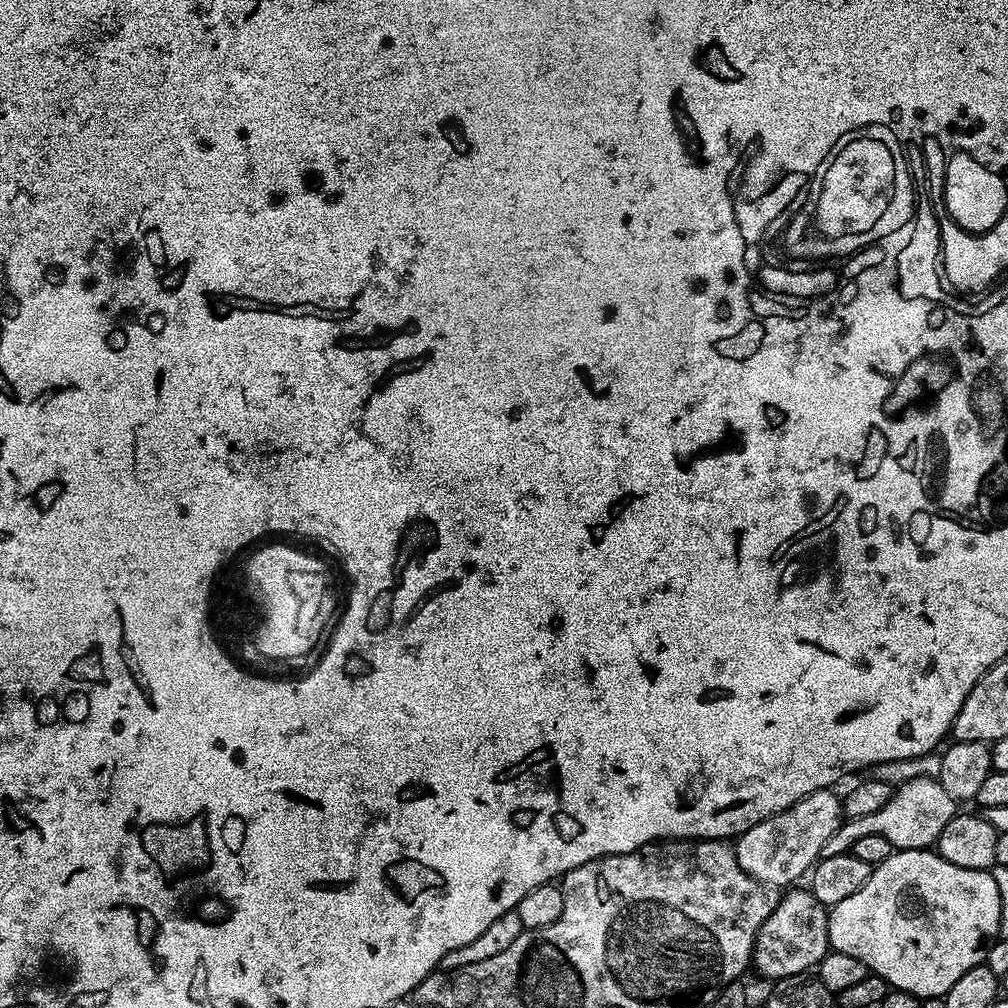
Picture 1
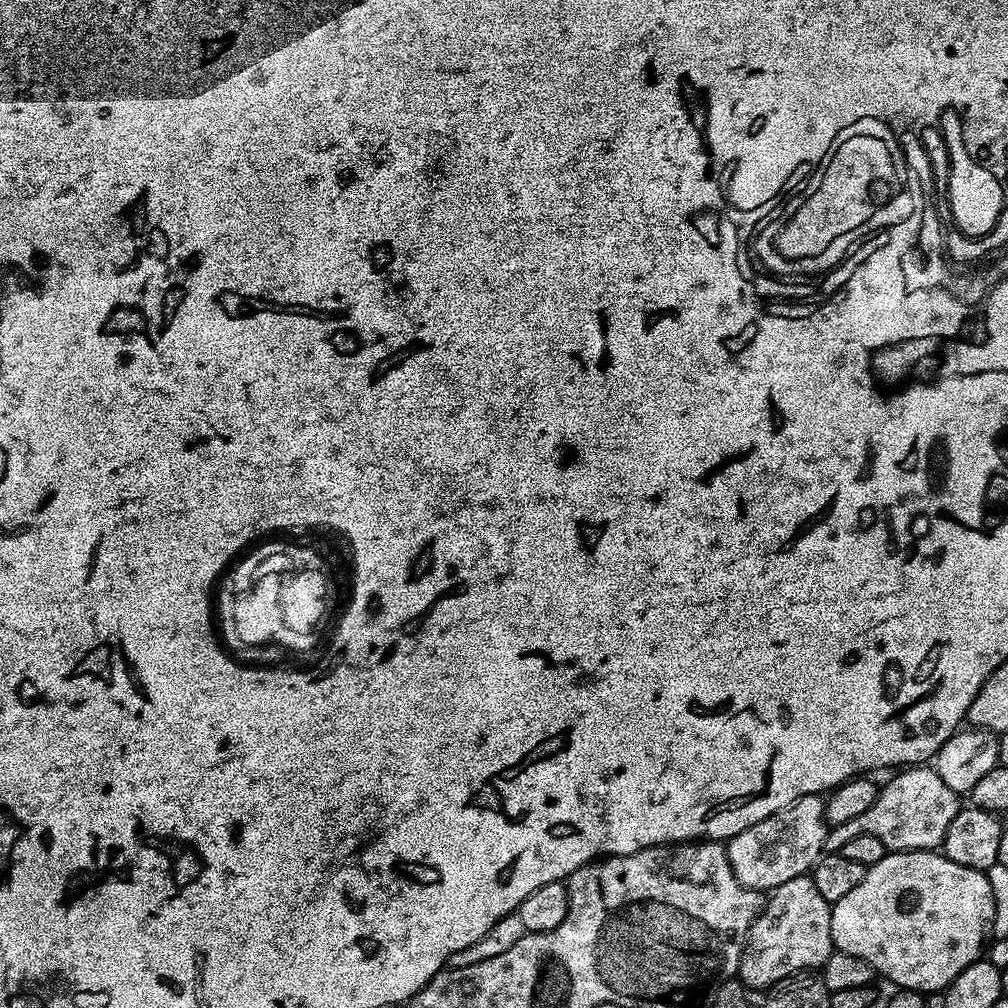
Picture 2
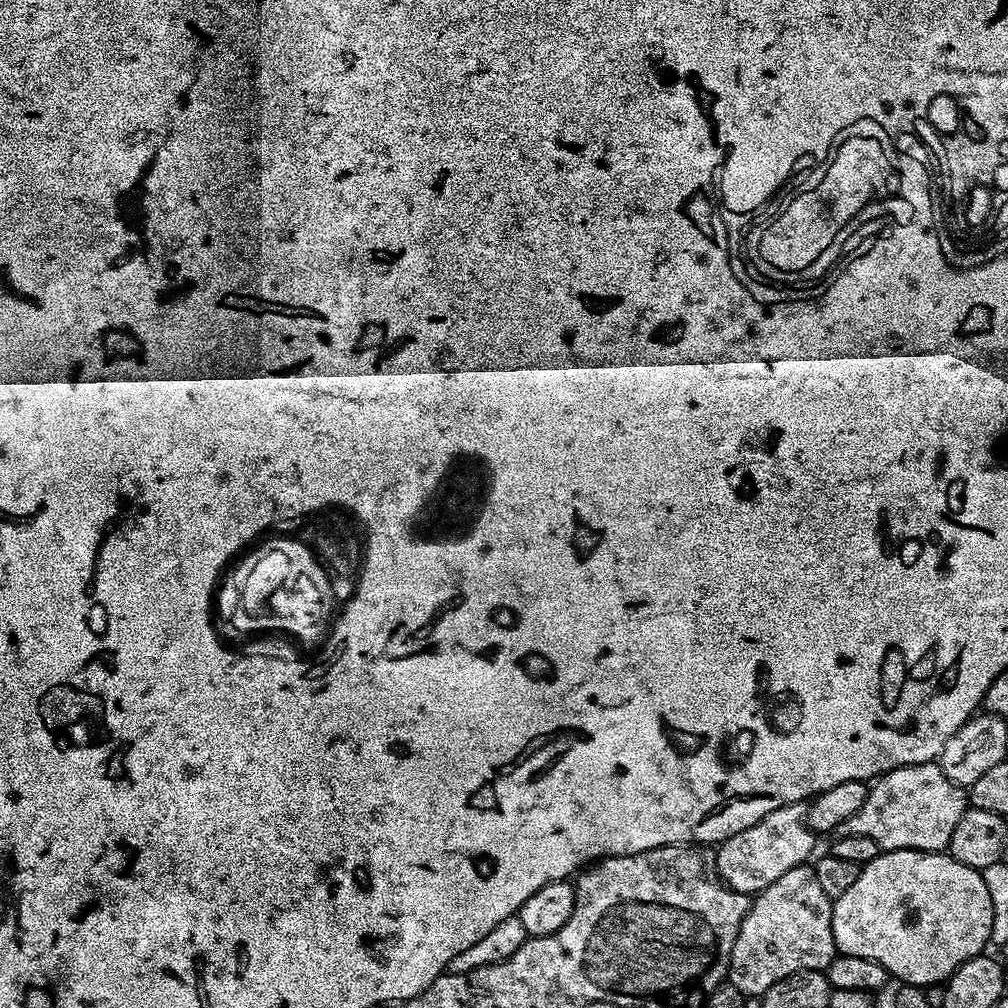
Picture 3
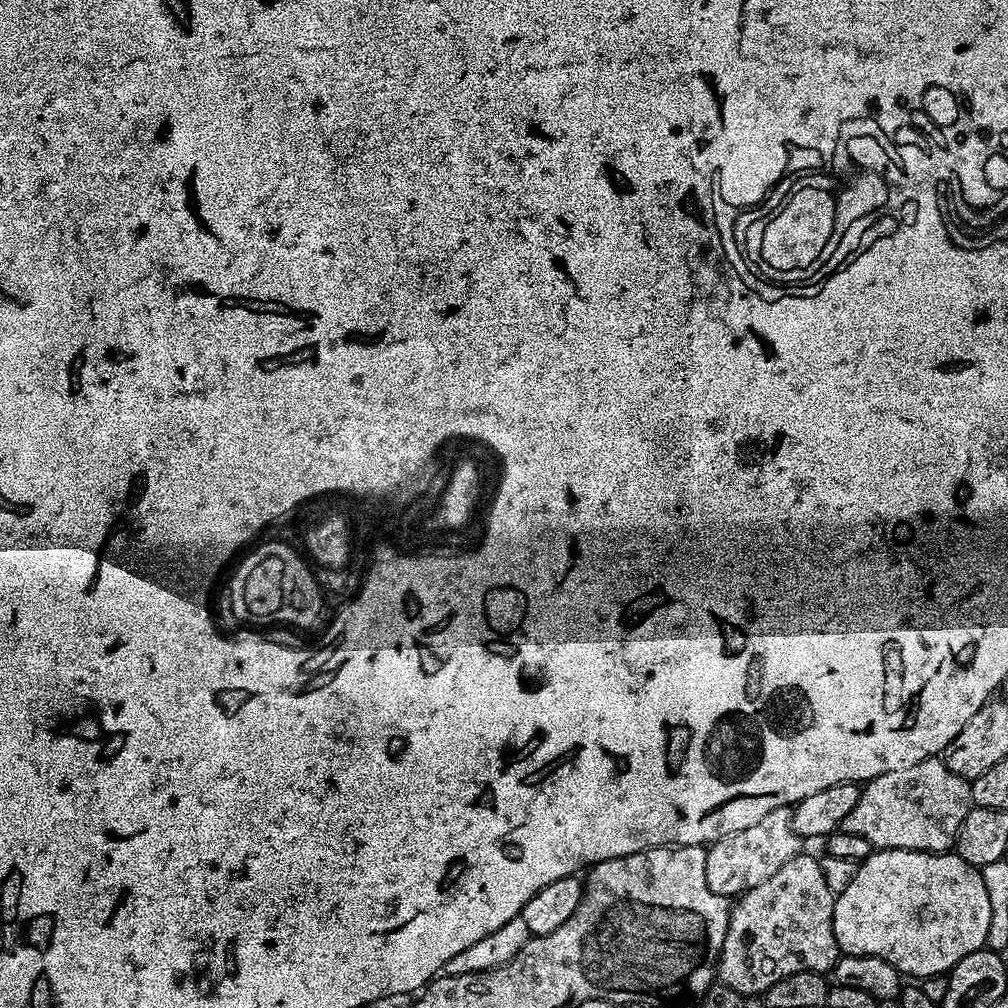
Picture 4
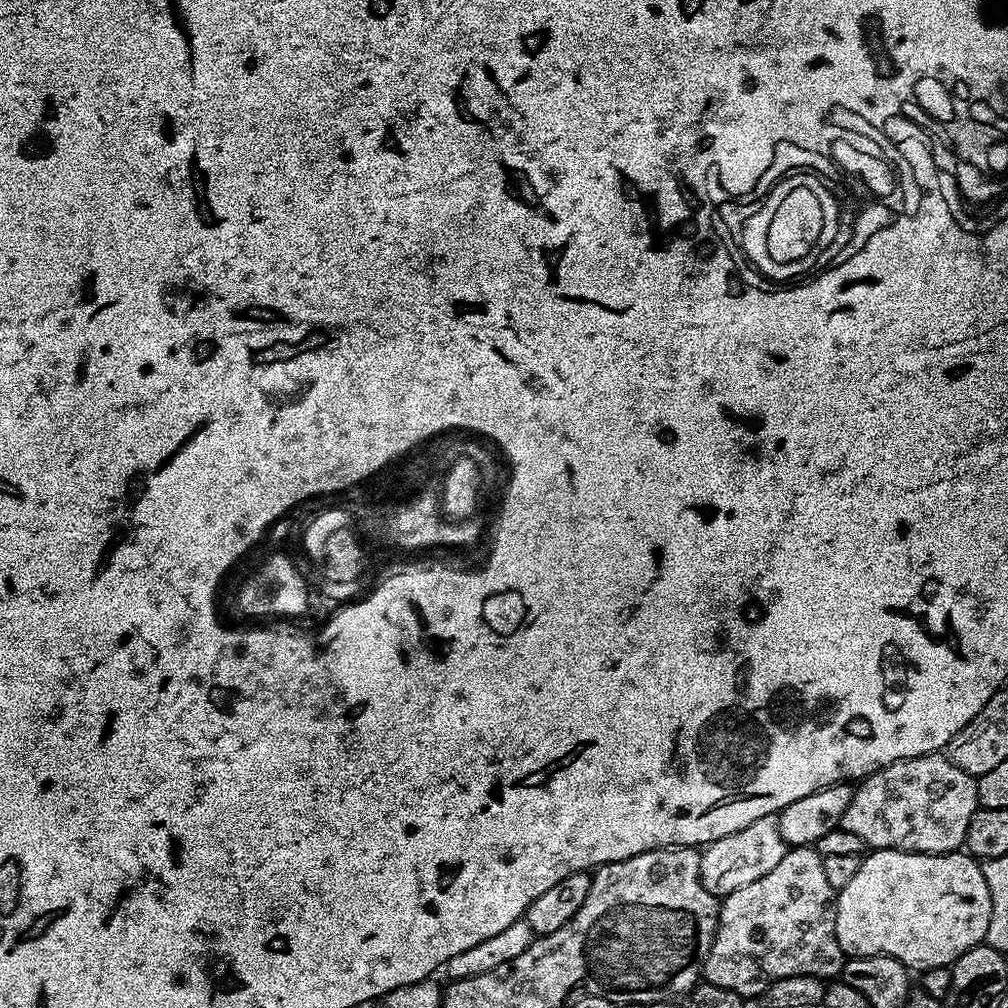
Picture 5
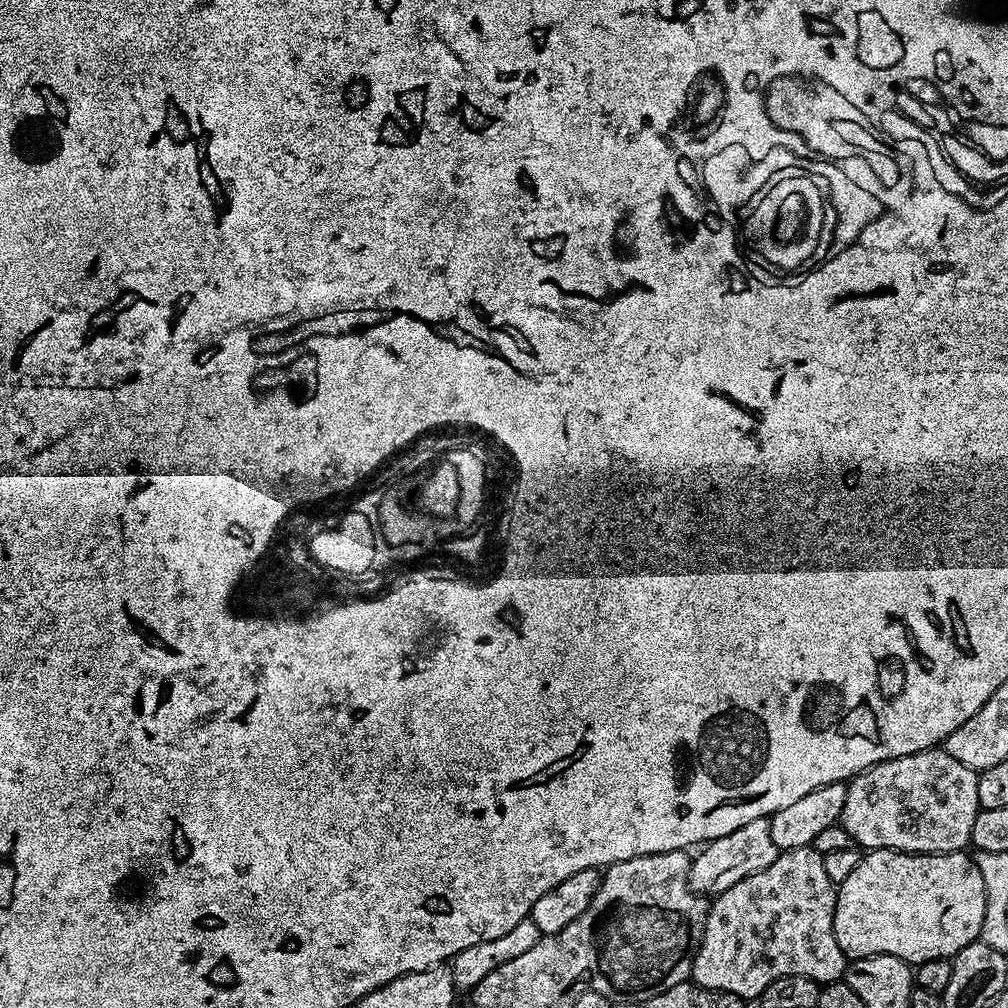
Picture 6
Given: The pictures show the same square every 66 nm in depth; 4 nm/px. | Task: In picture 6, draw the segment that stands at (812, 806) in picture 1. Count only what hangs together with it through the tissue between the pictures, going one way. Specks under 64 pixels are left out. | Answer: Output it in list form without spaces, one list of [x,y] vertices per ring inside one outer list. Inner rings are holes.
[[[767,819],[746,822],[746,826],[738,826],[734,834],[726,834],[722,838],[703,845],[697,856],[691,857],[688,866],[688,885],[701,894],[719,894],[730,890],[734,882],[742,882],[750,874],[758,870],[766,870],[770,862],[778,855],[774,846],[774,838],[770,838],[770,826]]]

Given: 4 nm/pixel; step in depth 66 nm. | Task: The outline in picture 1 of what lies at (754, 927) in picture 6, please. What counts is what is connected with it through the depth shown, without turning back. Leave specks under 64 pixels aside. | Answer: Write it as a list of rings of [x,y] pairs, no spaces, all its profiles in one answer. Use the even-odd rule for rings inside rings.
[[[796,886],[785,891],[774,914],[770,914],[762,930],[758,930],[751,967],[757,968],[762,975],[769,976],[769,981],[772,982],[787,976],[811,973],[830,950],[828,914],[829,909],[822,902],[818,902],[818,898],[814,898],[811,890],[804,889],[803,892],[800,886]]]

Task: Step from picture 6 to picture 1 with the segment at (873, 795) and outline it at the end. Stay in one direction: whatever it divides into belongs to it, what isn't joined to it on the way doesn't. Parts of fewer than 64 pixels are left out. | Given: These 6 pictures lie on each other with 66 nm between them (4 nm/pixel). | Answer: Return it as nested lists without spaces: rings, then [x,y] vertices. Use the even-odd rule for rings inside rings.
[[[930,777],[914,778],[910,782],[899,785],[893,791],[890,802],[877,810],[875,814],[866,814],[866,818],[845,819],[834,834],[822,846],[820,855],[823,858],[834,858],[834,854],[851,852],[854,842],[866,834],[882,834],[886,842],[892,844],[893,849],[918,848],[928,850],[935,845],[936,839],[942,834],[946,822],[955,816],[958,811],[957,801],[941,786],[939,779]]]

